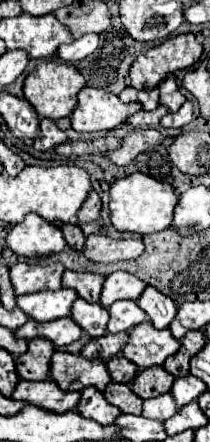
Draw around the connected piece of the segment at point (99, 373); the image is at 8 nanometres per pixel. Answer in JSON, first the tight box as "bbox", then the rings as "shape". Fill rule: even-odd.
{"bbox":[50,351,112,391],"shape":[[[66,351],[54,353],[50,373],[52,379],[58,381],[60,389],[84,389],[88,385],[94,385],[96,389],[104,391],[112,381],[102,359],[86,359],[82,355]]]}

